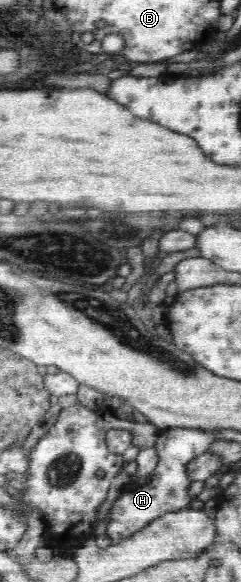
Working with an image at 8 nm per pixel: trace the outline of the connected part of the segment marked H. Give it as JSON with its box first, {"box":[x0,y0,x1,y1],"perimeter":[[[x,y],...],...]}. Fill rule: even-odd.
{"box":[105,428,218,545],"perimeter":[[[167,428],[164,435],[159,435],[154,445],[158,454],[158,465],[150,475],[143,479],[133,479],[125,485],[109,510],[110,520],[105,535],[110,538],[111,543],[116,545],[128,539],[165,513],[190,508],[190,503],[197,497],[188,494],[188,487],[192,480],[188,476],[186,465],[194,457],[206,452],[206,449],[216,440],[218,440],[216,431],[192,428]]]}

